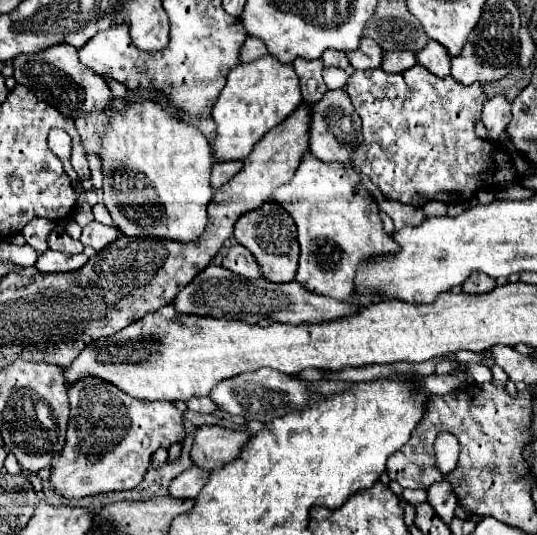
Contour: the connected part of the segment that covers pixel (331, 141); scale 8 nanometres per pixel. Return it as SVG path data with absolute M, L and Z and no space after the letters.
M344 88L326 90L320 102L310 104L310 152L322 162L352 164L350 152L362 142L362 122Z

